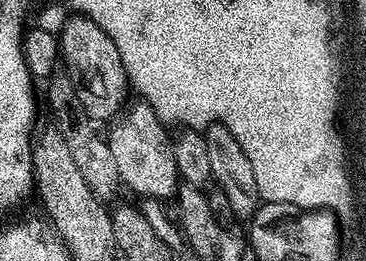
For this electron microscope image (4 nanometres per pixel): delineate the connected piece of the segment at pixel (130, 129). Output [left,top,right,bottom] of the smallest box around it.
[109,101,181,200]

